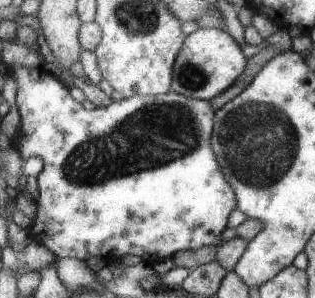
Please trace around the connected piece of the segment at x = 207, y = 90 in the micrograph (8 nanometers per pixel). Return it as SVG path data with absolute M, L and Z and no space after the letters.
M200 28L186 37L178 53L171 91L186 97L214 99L236 83L247 65L247 51L225 29Z

